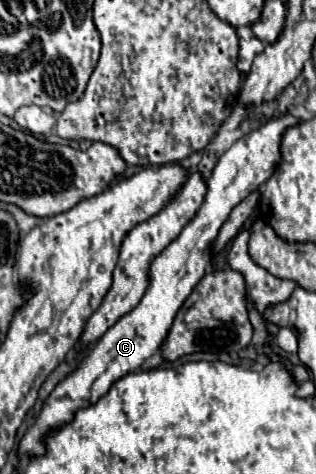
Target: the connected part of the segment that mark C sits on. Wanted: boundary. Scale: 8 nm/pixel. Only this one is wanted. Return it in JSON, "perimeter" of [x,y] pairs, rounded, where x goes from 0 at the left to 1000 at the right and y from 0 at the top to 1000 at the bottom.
{"perimeter":[[[886,241],[848,249],[816,270],[791,274],[778,287],[747,295],[696,333],[690,346],[658,376],[658,405],[639,439],[627,443],[620,460],[576,485],[576,494],[487,549],[475,565],[475,599],[437,637],[430,650],[418,650],[405,662],[392,662],[297,730],[297,738],[278,743],[278,751],[247,768],[234,785],[222,785],[196,806],[177,810],[177,819],[158,827],[152,844],[133,852],[127,873],[114,878],[108,895],[82,907],[82,916],[57,932],[57,966],[76,962],[133,962],[146,954],[139,924],[165,907],[196,903],[203,895],[228,890],[234,873],[259,861],[278,861],[304,852],[329,827],[392,789],[424,785],[443,776],[443,768],[494,747],[506,738],[506,726],[519,722],[544,675],[582,633],[601,624],[614,603],[639,591],[652,561],[671,549],[677,506],[690,498],[696,477],[728,456],[734,439],[759,430],[772,414],[785,414],[797,401],[835,388],[873,350],[886,346],[886,295],[905,270],[937,266],[949,249],[924,241]]]}

